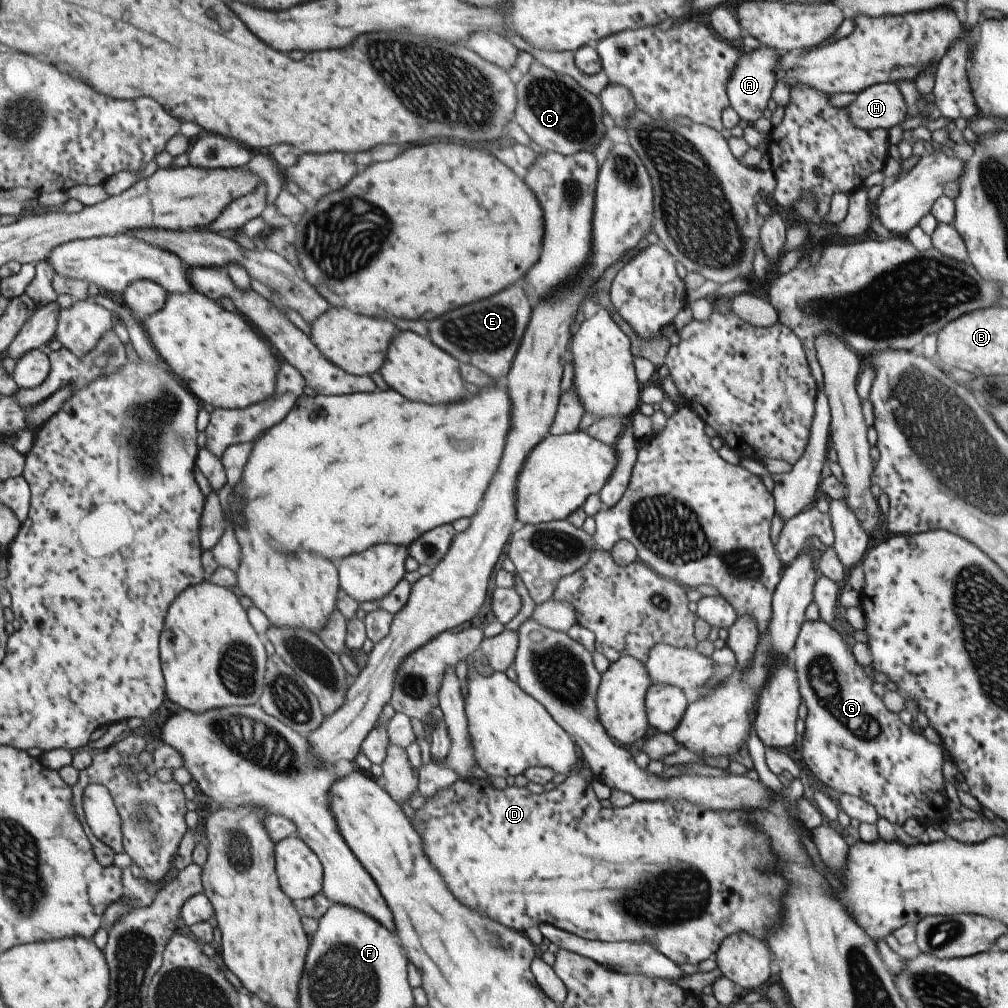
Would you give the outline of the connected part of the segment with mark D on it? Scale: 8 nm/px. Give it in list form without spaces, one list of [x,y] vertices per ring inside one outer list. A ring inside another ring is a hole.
[[[576,773],[566,776],[565,780],[556,787],[540,794],[531,793],[526,787],[515,787],[515,785],[506,786],[502,790],[494,789],[491,783],[483,779],[457,779],[451,786],[437,790],[435,794],[424,798],[423,806],[414,810],[413,818],[409,820],[420,836],[425,856],[429,856],[429,862],[439,872],[439,876],[445,876],[443,882],[447,884],[455,900],[483,914],[484,917],[520,933],[524,933],[524,930],[531,926],[547,923],[592,941],[595,939],[609,942],[627,939],[645,940],[672,963],[698,964],[701,960],[713,957],[720,942],[729,935],[745,933],[765,941],[765,930],[771,928],[771,924],[779,922],[777,918],[779,918],[779,906],[781,906],[781,894],[783,894],[783,878],[775,874],[773,866],[777,860],[771,856],[767,848],[767,836],[763,836],[763,832],[757,832],[753,828],[748,814],[742,810],[707,810],[685,799],[648,801],[635,799],[623,808],[604,809],[599,805],[599,799],[594,795],[592,788]],[[621,918],[629,918],[633,924],[645,922],[645,934],[643,936],[621,934],[623,938],[619,934],[613,934],[613,928]]]

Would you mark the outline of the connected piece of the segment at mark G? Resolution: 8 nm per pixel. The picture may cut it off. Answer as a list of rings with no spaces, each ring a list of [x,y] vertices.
[[[821,619],[814,621],[803,621],[800,624],[794,645],[791,650],[791,660],[795,667],[796,677],[798,680],[798,691],[800,694],[800,700],[805,702],[807,709],[807,715],[804,719],[804,733],[802,735],[801,744],[801,764],[807,766],[809,772],[825,786],[829,786],[835,790],[835,792],[841,792],[845,794],[850,794],[869,804],[872,804],[877,811],[877,814],[884,819],[887,819],[891,824],[903,824],[907,818],[914,818],[921,825],[925,826],[927,824],[938,824],[946,816],[946,796],[943,785],[943,776],[941,775],[941,764],[943,764],[943,756],[941,755],[940,745],[935,745],[927,742],[923,737],[920,730],[916,729],[914,726],[906,726],[901,722],[897,714],[889,712],[885,709],[881,701],[881,697],[875,696],[871,692],[871,684],[873,680],[871,677],[867,676],[854,659],[852,652],[849,652],[849,648],[843,643],[841,636],[831,629],[826,622]]]

